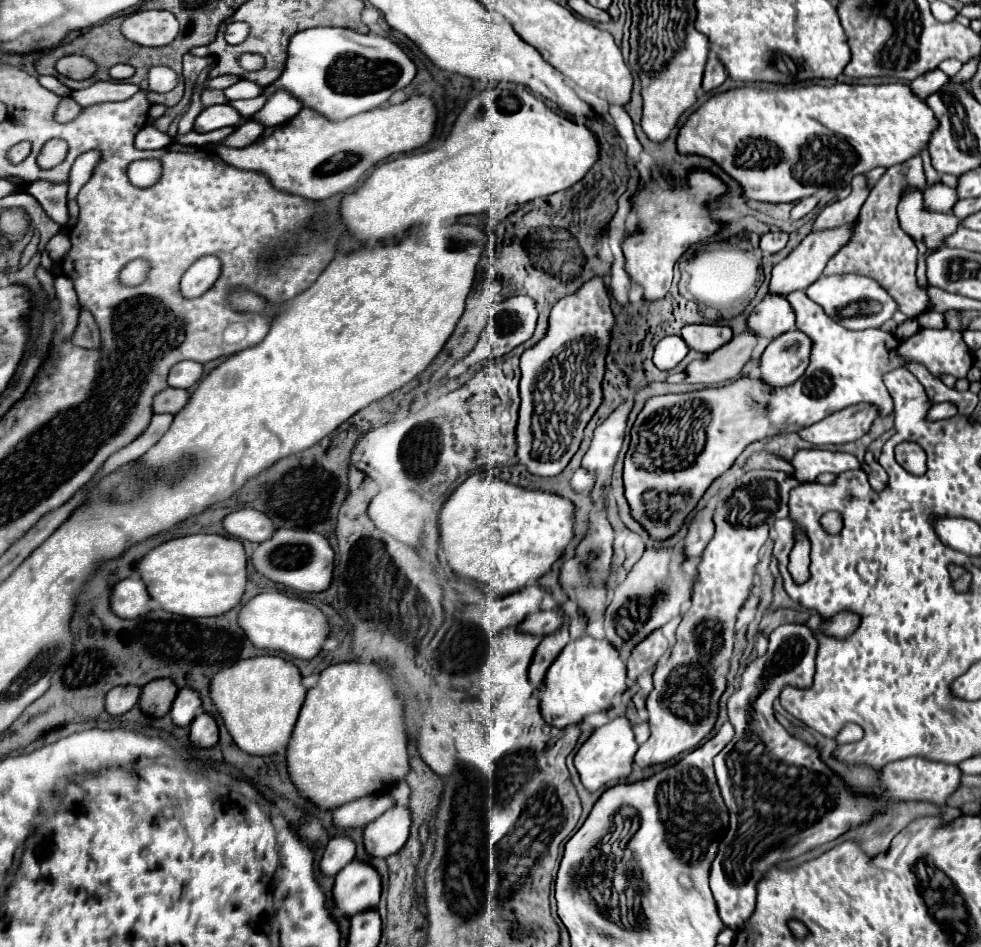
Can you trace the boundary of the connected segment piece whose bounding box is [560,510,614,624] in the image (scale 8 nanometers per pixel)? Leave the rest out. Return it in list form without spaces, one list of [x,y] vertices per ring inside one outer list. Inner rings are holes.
[[[600,510],[590,518],[590,534],[576,546],[574,556],[564,562],[560,572],[560,582],[566,588],[570,600],[578,604],[578,608],[588,616],[588,624],[596,622],[600,618],[600,612],[606,604],[606,588],[604,580],[608,576],[610,560],[612,560],[612,544],[614,544],[614,532],[606,520],[606,514]]]

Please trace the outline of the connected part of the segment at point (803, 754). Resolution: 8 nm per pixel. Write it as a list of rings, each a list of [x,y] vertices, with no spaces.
[[[798,622],[782,624],[770,634],[768,642],[770,642],[768,652],[762,658],[756,658],[754,662],[748,664],[746,672],[742,674],[740,690],[736,690],[734,696],[728,700],[728,716],[730,722],[734,724],[736,734],[732,742],[714,760],[718,786],[722,790],[726,808],[730,812],[730,826],[724,838],[720,840],[720,848],[710,870],[710,888],[716,894],[720,918],[732,930],[740,930],[742,924],[752,916],[756,906],[756,884],[778,862],[798,858],[800,854],[806,854],[816,846],[832,842],[844,832],[858,828],[860,824],[880,816],[886,808],[900,802],[910,802],[910,800],[934,802],[941,807],[945,824],[962,814],[960,809],[947,805],[948,796],[958,788],[962,774],[956,766],[944,762],[932,762],[924,758],[904,758],[886,764],[878,772],[880,796],[860,794],[848,788],[846,782],[834,770],[830,770],[830,766],[824,764],[824,760],[820,758],[820,750],[816,746],[808,746],[806,742],[792,738],[790,732],[786,732],[786,728],[774,718],[772,704],[786,686],[808,688],[812,684],[814,658],[818,652],[818,640],[814,630]]]

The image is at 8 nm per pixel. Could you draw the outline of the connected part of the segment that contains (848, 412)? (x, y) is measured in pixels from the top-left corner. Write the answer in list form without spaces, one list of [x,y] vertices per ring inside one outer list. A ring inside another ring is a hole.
[[[856,404],[852,408],[844,408],[844,412],[828,416],[828,420],[822,420],[820,424],[800,430],[798,434],[815,446],[846,444],[862,438],[876,418],[878,418],[876,408],[868,404]]]

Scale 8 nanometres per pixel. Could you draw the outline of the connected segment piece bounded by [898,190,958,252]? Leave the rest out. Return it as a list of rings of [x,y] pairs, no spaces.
[[[908,190],[900,202],[900,226],[918,242],[924,242],[928,250],[936,252],[946,246],[946,238],[958,230],[958,220],[952,214],[928,212],[922,206],[922,190]]]

